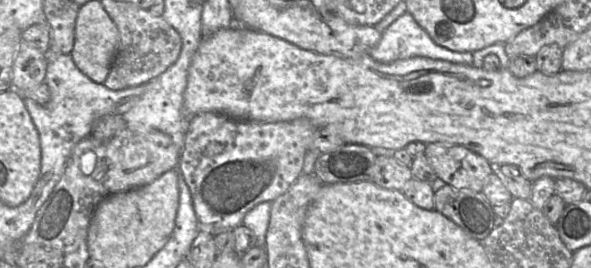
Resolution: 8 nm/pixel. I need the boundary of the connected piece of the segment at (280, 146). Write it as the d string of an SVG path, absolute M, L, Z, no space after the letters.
M216 112L190 117L177 166L189 187L202 229L214 236L233 230L253 207L285 193L302 174L304 158L319 128L307 118L258 122L235 120Z

